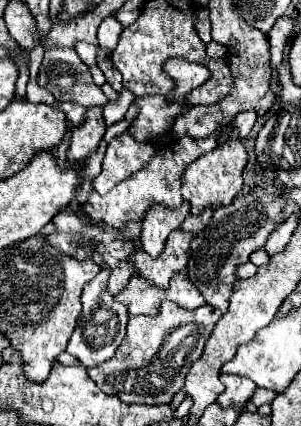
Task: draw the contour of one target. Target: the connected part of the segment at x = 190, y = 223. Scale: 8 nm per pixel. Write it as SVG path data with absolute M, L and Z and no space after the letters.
M205 208L205 212L201 212L201 216L187 216L185 222L181 224L181 228L183 228L185 232L197 234L197 232L201 232L201 230L207 226L207 222L209 222L211 216L213 216L213 210Z

